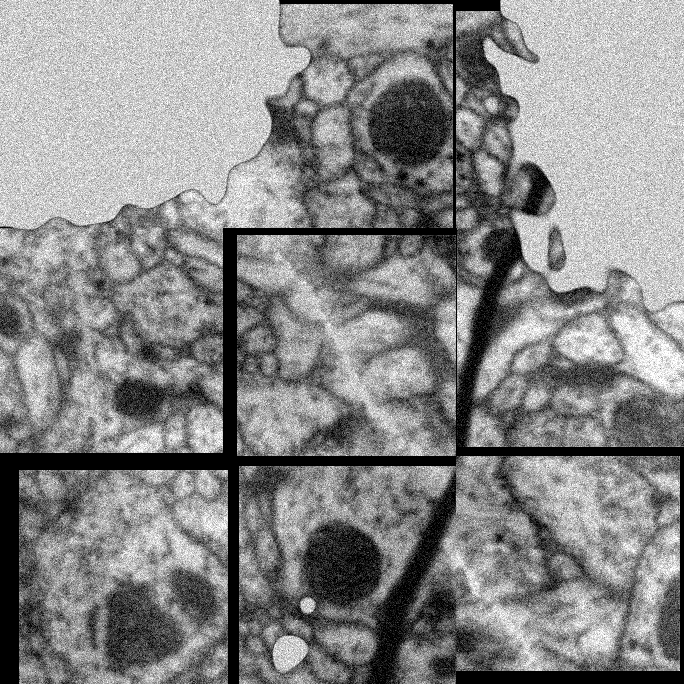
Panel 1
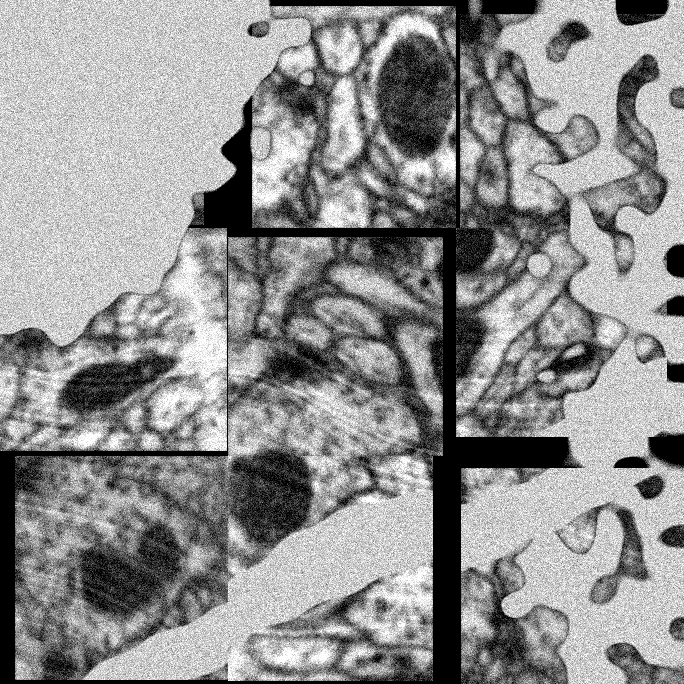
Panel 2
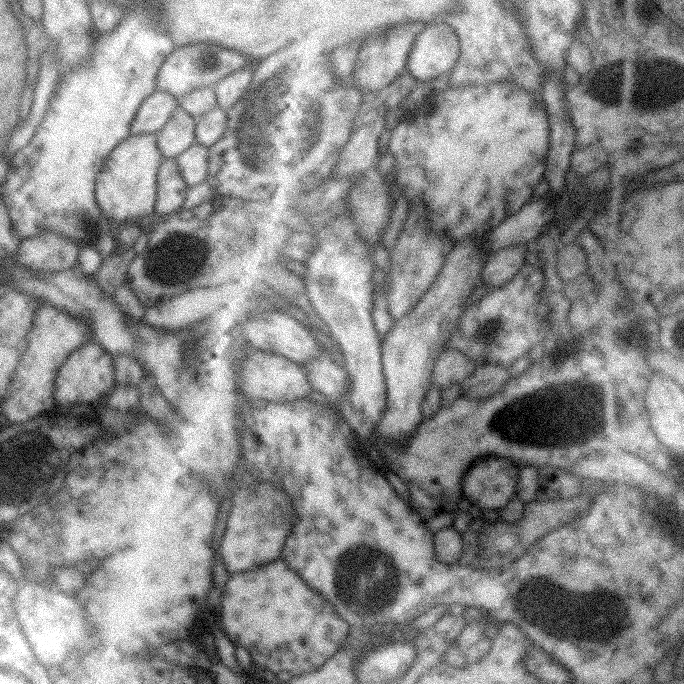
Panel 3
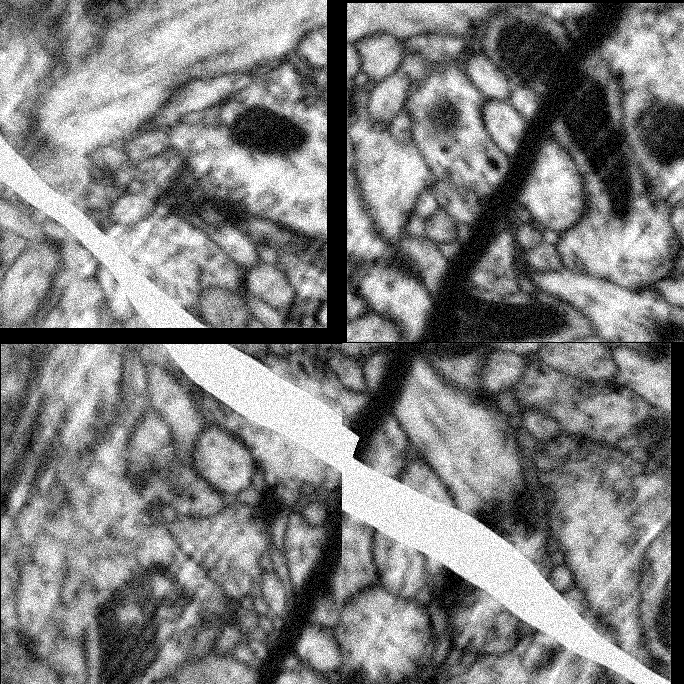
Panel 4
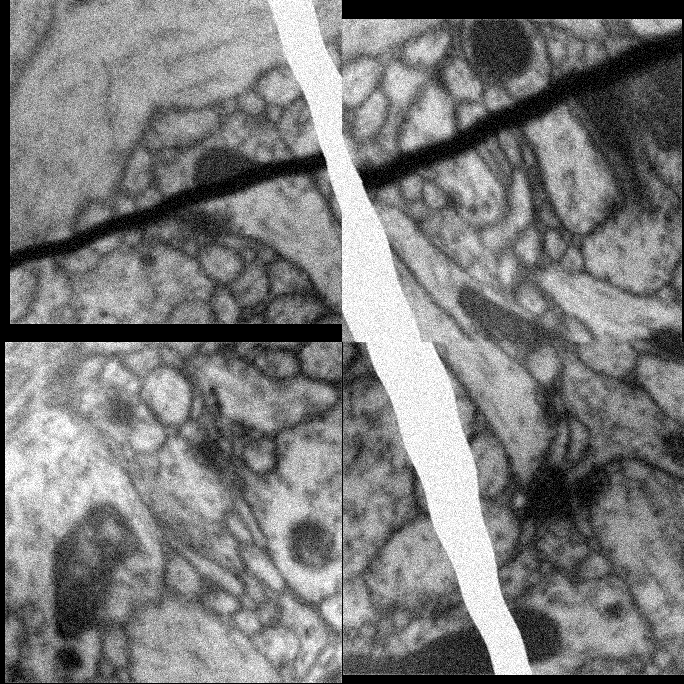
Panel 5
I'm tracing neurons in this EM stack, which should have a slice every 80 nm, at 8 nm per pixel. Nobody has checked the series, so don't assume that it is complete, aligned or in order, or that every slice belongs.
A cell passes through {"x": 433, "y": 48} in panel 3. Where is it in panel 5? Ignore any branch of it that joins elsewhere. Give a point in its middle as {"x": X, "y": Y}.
{"x": 286, "y": 84}

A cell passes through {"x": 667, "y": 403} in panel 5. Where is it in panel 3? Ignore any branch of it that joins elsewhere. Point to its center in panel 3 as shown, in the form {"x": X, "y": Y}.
{"x": 52, "y": 334}

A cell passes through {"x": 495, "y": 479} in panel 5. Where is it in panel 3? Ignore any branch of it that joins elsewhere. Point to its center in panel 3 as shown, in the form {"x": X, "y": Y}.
{"x": 257, "y": 525}

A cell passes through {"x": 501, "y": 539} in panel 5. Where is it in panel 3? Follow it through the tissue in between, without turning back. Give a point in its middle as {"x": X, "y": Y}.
{"x": 282, "y": 624}

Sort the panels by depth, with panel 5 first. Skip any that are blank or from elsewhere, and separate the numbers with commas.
5, 4, 1, 2, 3

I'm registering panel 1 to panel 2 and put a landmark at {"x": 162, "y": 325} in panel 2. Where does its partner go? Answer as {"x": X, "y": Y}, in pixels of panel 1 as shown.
{"x": 189, "y": 346}

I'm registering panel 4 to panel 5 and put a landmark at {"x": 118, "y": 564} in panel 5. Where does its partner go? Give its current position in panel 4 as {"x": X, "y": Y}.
{"x": 160, "y": 617}

